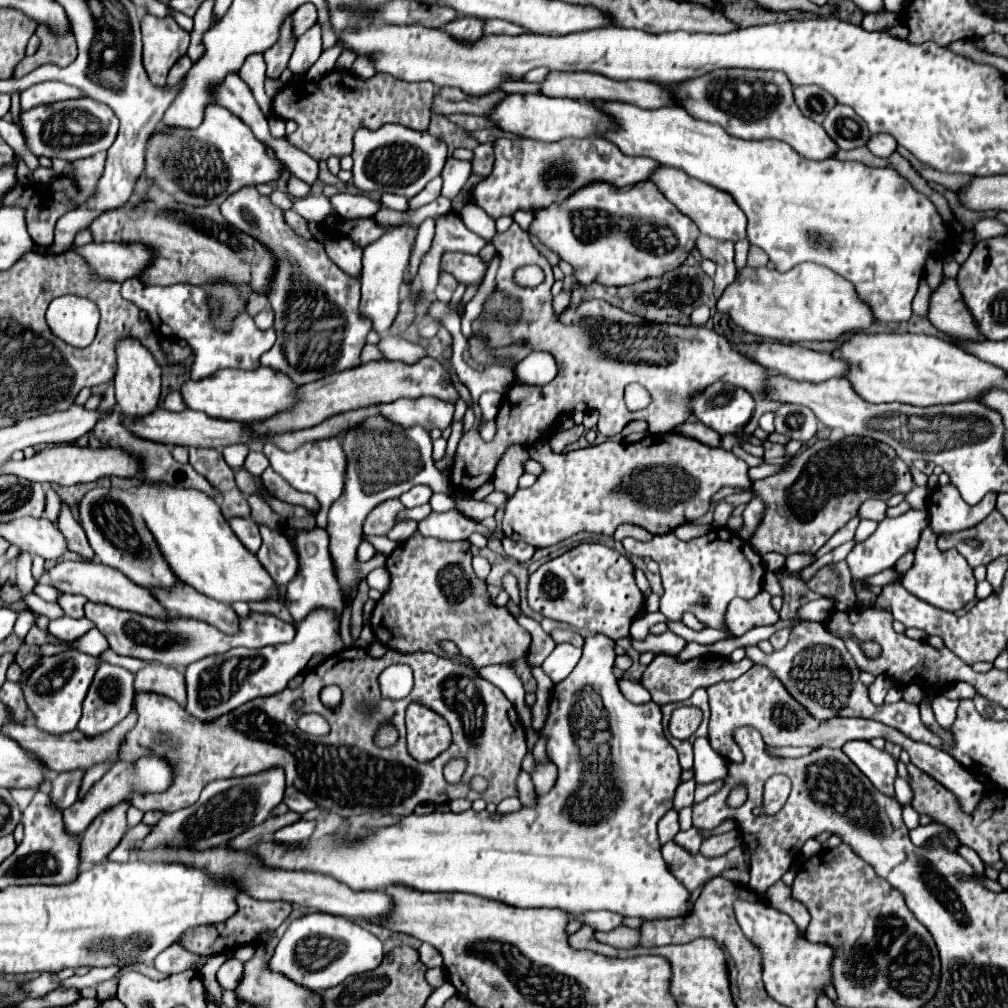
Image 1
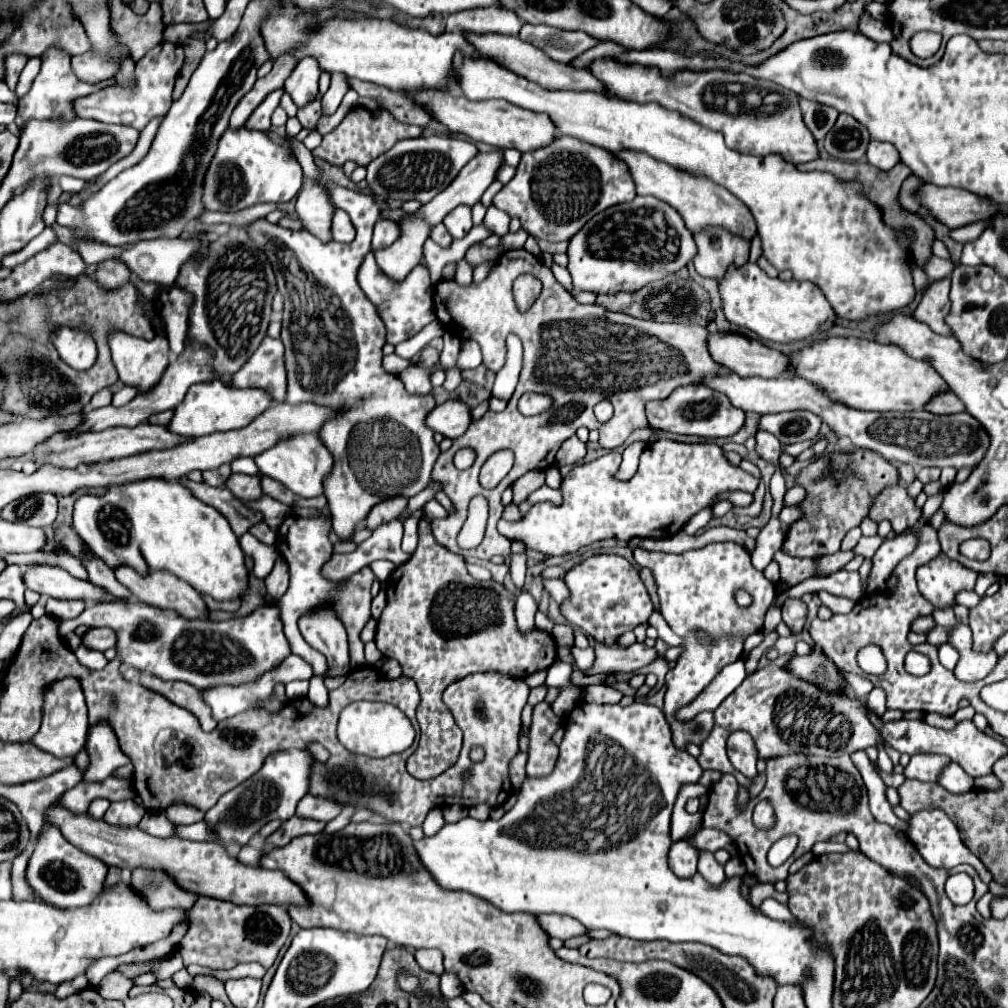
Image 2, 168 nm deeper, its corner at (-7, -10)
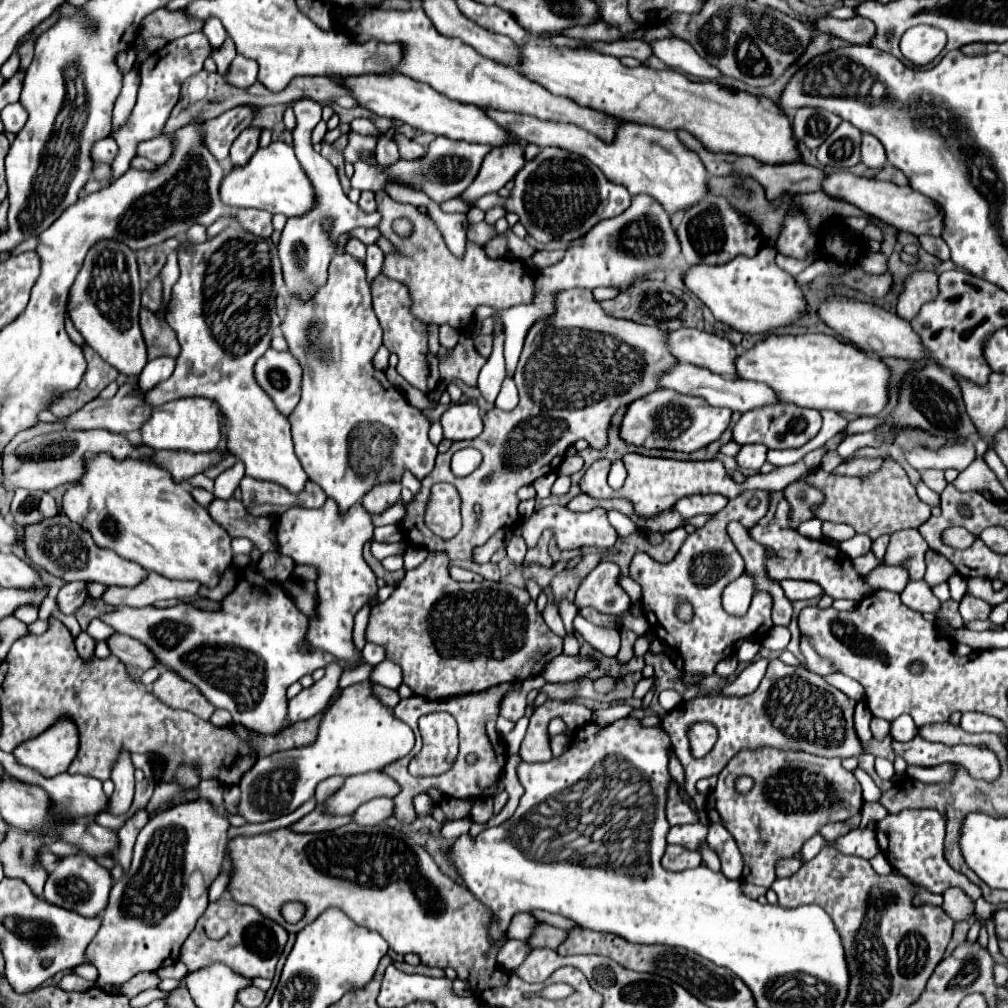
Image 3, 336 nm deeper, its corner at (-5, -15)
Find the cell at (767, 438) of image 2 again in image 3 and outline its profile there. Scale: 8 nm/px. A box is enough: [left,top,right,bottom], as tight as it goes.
[735,445,767,471]

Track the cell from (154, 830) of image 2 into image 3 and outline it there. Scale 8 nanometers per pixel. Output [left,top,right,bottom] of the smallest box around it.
[87,799,229,987]

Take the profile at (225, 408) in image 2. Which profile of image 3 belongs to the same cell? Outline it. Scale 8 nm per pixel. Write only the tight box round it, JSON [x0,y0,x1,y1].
[141,397,221,453]

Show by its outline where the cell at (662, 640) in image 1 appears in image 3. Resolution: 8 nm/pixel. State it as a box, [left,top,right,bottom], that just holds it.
[541,655,597,683]

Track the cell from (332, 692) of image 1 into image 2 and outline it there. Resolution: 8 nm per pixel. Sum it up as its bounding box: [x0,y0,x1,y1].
[307,678,329,708]

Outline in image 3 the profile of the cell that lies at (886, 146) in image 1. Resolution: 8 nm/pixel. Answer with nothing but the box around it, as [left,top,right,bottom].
[861,133,885,169]

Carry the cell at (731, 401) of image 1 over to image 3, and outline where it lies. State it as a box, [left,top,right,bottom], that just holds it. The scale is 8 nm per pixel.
[619,389,731,453]

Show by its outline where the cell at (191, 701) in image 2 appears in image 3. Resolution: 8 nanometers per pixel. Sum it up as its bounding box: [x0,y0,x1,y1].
[153,671,215,719]

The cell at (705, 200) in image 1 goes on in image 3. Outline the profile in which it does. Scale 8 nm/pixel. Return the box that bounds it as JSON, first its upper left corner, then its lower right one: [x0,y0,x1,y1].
[485,109,707,215]

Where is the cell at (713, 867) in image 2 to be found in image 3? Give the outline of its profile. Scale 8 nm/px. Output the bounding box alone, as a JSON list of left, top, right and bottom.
[667,823,707,851]

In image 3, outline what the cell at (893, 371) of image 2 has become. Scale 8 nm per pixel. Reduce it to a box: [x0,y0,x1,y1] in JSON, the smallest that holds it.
[735,333,889,415]

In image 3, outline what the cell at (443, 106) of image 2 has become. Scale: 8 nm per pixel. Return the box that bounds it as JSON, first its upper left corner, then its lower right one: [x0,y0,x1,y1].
[337,73,509,147]

